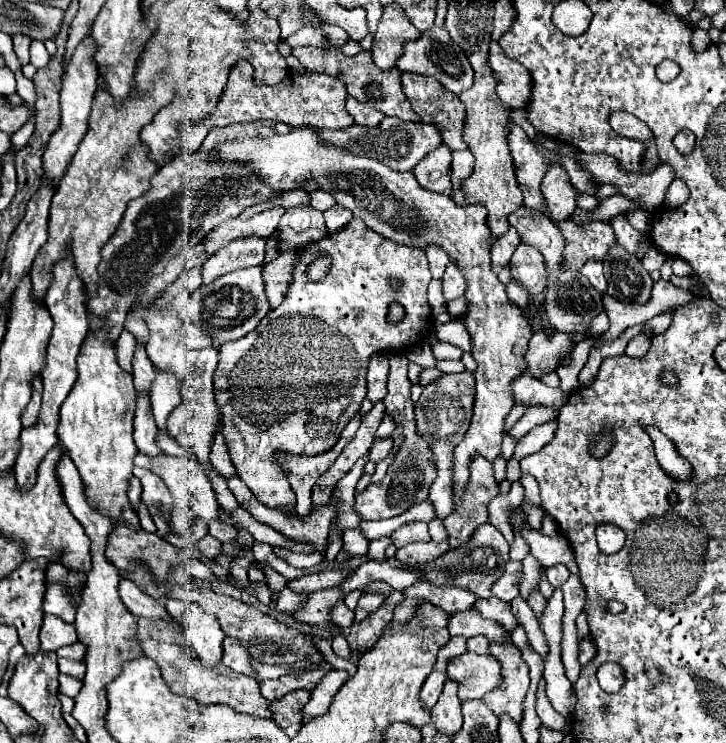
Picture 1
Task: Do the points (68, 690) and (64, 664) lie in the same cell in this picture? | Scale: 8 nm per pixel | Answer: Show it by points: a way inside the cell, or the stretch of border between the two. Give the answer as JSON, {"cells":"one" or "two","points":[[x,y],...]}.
{"cells":"two","points":[[60,674],[66,674],[67,676],[72,676],[73,678],[82,681]]}

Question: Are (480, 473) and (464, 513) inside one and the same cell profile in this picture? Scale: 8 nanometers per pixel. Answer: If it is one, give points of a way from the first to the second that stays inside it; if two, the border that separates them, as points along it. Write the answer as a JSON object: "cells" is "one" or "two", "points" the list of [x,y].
{"cells":"one","points":[[468,494]]}

